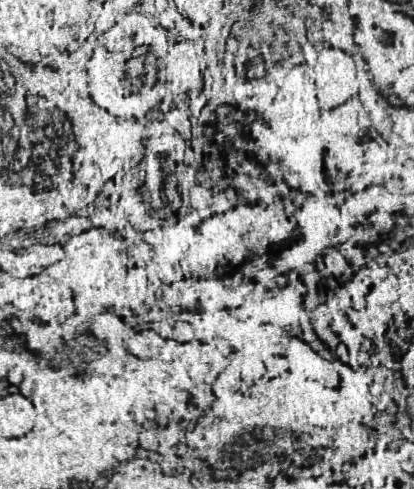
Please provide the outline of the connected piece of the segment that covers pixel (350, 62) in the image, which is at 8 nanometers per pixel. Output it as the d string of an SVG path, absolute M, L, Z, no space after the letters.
M322 50L314 72L318 100L322 102L322 108L338 106L358 92L358 60L344 50Z

